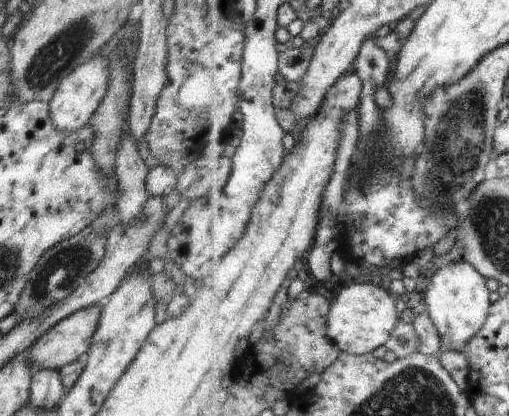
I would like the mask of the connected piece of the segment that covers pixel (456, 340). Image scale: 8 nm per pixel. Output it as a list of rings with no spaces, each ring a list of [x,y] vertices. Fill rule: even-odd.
[[[466,260],[439,267],[430,279],[431,283],[425,291],[427,311],[441,333],[445,350],[461,352],[461,349],[465,349],[475,340],[487,324],[487,317],[490,317],[493,306],[487,279],[475,265]]]

